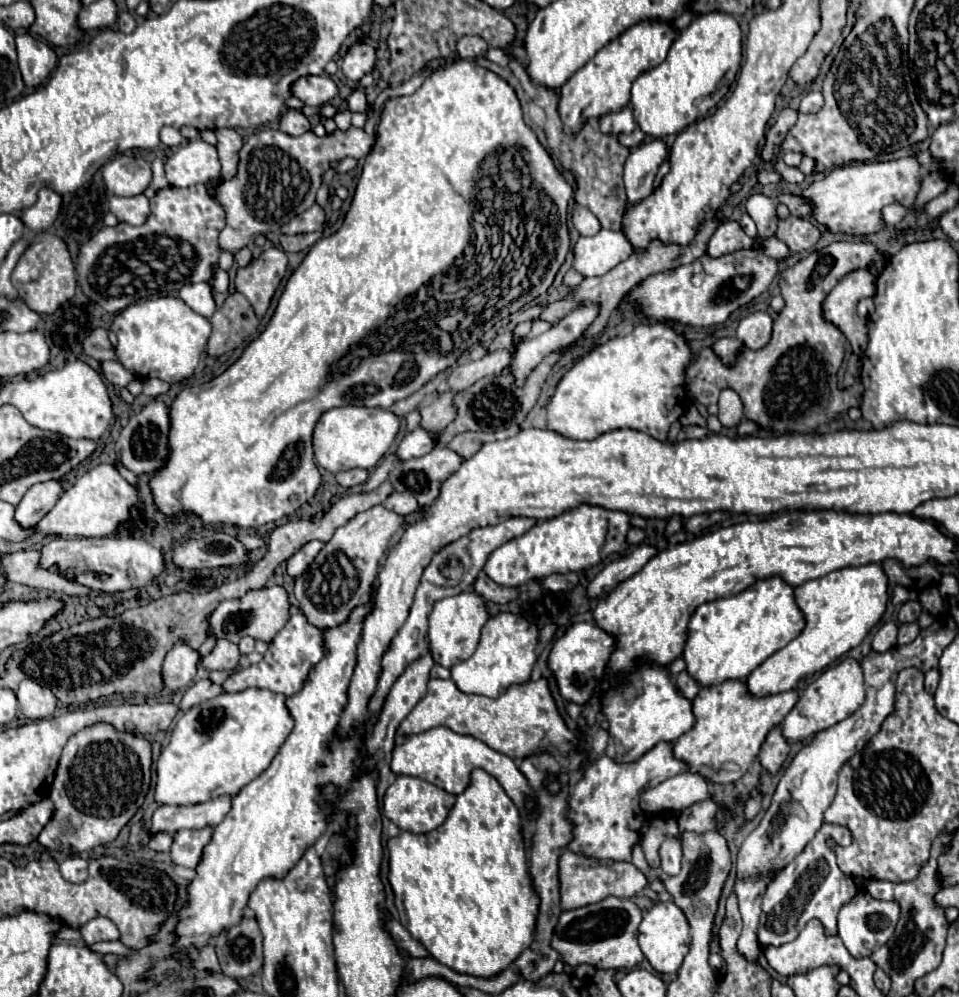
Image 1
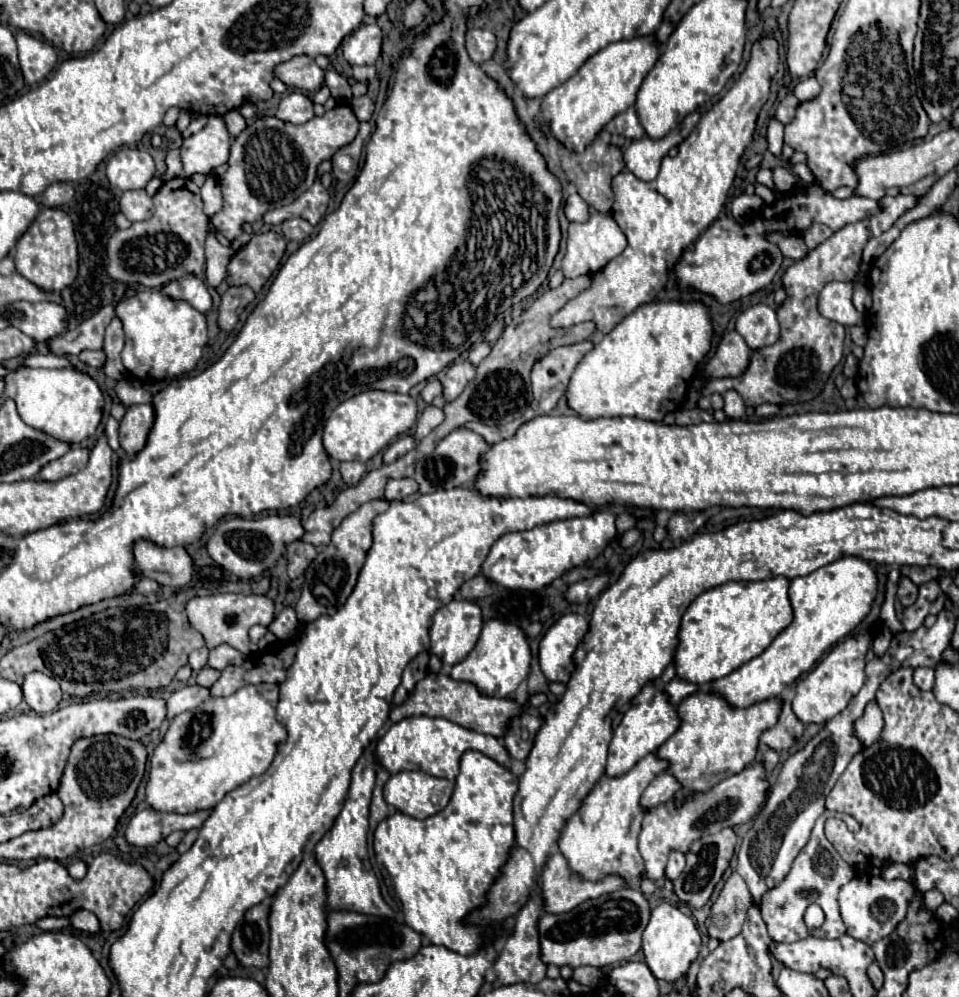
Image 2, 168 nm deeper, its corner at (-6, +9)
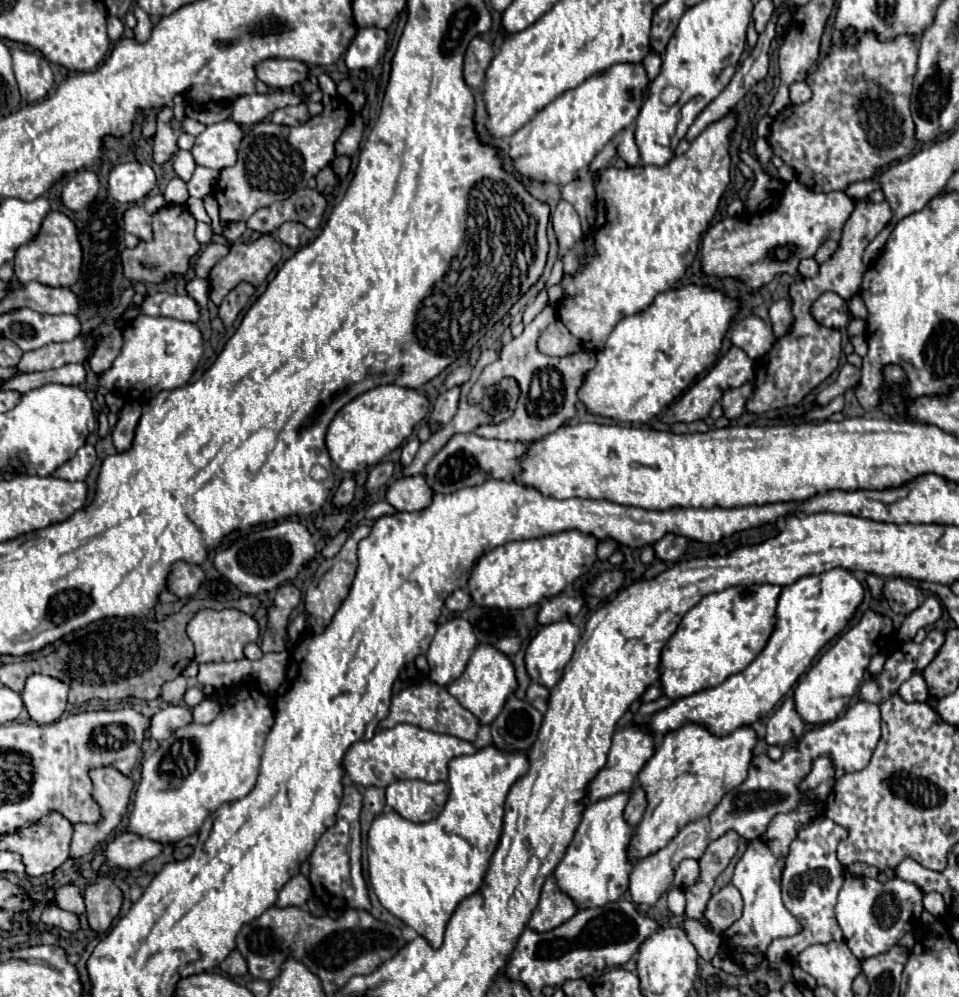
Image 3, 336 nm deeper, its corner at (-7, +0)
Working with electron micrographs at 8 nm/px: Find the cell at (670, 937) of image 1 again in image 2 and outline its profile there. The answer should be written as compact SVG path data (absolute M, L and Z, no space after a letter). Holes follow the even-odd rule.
M663 901L651 911L649 925L643 931L643 953L645 963L657 979L677 981L687 973L691 961L697 957L701 947L701 935L689 915L685 915L679 907Z

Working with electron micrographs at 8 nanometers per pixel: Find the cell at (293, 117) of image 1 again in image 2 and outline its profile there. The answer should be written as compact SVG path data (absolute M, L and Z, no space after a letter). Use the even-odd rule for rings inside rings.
M299 91L289 93L279 103L277 117L281 121L289 121L289 123L295 123L295 125L307 123L309 119L315 117L315 113L313 113L313 101L305 93L299 93Z

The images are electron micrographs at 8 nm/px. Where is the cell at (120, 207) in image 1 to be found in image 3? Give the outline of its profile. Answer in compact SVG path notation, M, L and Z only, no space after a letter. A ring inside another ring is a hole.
M134 204L124 214L124 228L126 232L134 234L138 240L152 240L152 226L150 226L150 214Z

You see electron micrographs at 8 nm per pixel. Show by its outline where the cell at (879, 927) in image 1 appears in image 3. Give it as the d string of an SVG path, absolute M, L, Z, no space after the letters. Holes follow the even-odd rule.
M846 876L836 902L836 920L844 932L844 940L858 960L866 960L890 950L912 928L922 914L922 890L916 884L894 876L888 882L872 878Z

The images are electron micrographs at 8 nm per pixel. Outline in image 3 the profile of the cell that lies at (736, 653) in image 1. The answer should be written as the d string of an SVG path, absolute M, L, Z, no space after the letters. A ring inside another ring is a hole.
M762 584L756 588L752 586L730 586L722 592L714 592L704 596L692 610L688 610L682 616L682 622L678 630L672 634L668 644L662 650L660 656L660 684L664 696L670 700L678 700L684 696L690 696L694 692L706 690L708 686L714 688L722 684L728 676L742 672L764 648L768 636L772 634L772 624L776 624L776 600L780 596L782 588L774 584Z

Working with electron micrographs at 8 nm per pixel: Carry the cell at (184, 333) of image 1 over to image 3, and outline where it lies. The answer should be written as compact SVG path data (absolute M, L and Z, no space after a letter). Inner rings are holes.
M138 314L134 320L122 326L122 338L124 344L120 354L112 366L98 376L98 382L102 388L120 394L128 402L146 404L162 390L184 386L202 356L202 336L192 322Z

